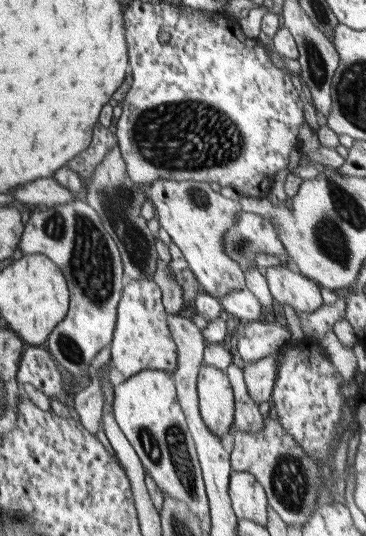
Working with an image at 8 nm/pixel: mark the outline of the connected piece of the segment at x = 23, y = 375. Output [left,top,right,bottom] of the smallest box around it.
[19,345,68,401]

